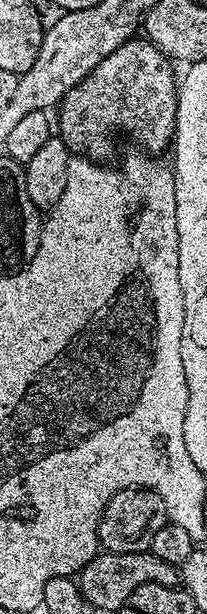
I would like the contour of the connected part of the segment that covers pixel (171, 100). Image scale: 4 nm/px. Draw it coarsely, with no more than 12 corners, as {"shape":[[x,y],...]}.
{"shape":[[127,40],[60,101],[69,153],[173,147],[177,73]]}

